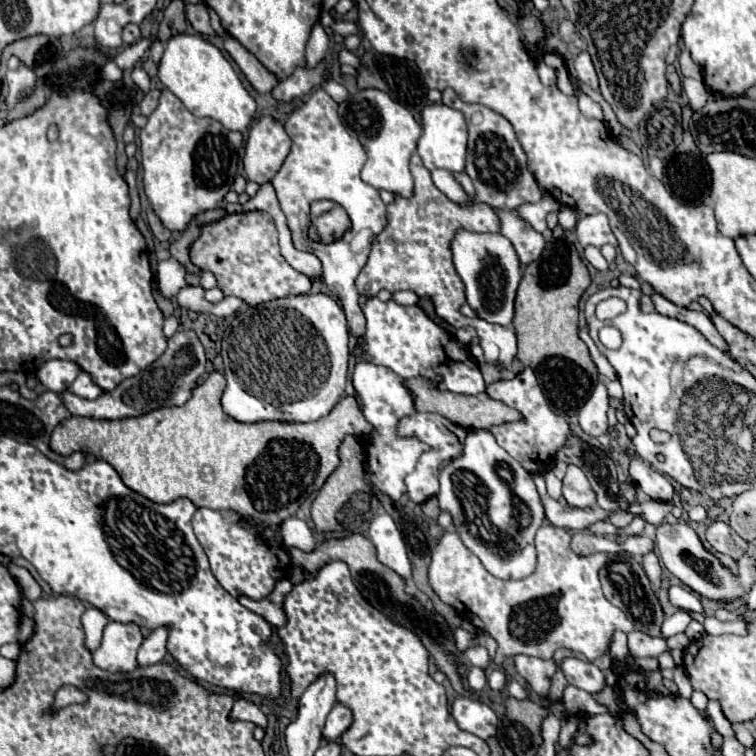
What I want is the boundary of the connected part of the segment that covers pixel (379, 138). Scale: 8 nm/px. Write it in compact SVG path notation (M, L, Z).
M365 88L349 94L349 98L339 104L339 118L345 130L365 148L367 162L361 170L363 182L371 184L377 190L383 188L387 192L409 198L413 192L409 158L415 152L417 140L421 136L421 124L413 118L413 114L405 106L397 104L387 92L381 92L377 88Z

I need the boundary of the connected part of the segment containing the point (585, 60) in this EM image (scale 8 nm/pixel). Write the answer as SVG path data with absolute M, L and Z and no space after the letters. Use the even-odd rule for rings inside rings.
M581 52L577 58L575 58L575 70L577 70L577 76L583 84L587 84L589 88L593 90L599 90L599 84L597 84L597 74L595 74L595 68L593 68L593 62L591 62L591 56L589 52Z

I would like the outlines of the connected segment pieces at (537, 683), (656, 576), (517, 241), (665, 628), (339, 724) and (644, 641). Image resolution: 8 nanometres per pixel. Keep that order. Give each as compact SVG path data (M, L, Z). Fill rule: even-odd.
M519 654L519 656L513 656L513 662L515 662L517 674L527 680L527 684L531 686L533 692L537 692L541 696L549 694L551 678L557 672L555 660L543 660L543 658Z
M649 552L643 556L643 570L649 576L651 584L655 586L655 590L661 590L661 582L663 582L663 572L661 572L661 562L657 558L655 552Z
M499 212L501 220L501 234L511 240L521 266L531 264L537 260L545 248L545 240L539 232L535 232L525 220L517 216L517 212Z
M677 610L673 616L665 618L665 624L661 626L661 632L663 632L663 636L675 636L675 634L679 634L679 632L685 632L685 628L687 628L687 624L689 624L691 620L693 620L693 618L691 618L689 612Z
M335 704L333 710L327 716L325 726L323 726L323 736L327 740L335 742L349 728L349 724L351 724L351 712L349 712L349 708L345 708L341 704Z
M629 632L627 634L629 638L629 656L633 660L639 660L639 658L657 658L659 654L667 652L667 644L665 644L665 638L651 638L651 636L645 636L643 632Z

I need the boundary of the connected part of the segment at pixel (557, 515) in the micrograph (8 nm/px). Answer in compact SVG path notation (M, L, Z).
M533 474L531 476L537 492L541 496L541 502L545 506L545 518L559 528L567 528L571 532L577 530L585 530L589 528L589 524L599 522L599 520L607 520L607 512L601 508L591 508L591 510L581 510L581 508L573 508L573 506L563 506L557 500L553 500L547 490L545 490L545 478L543 474Z

